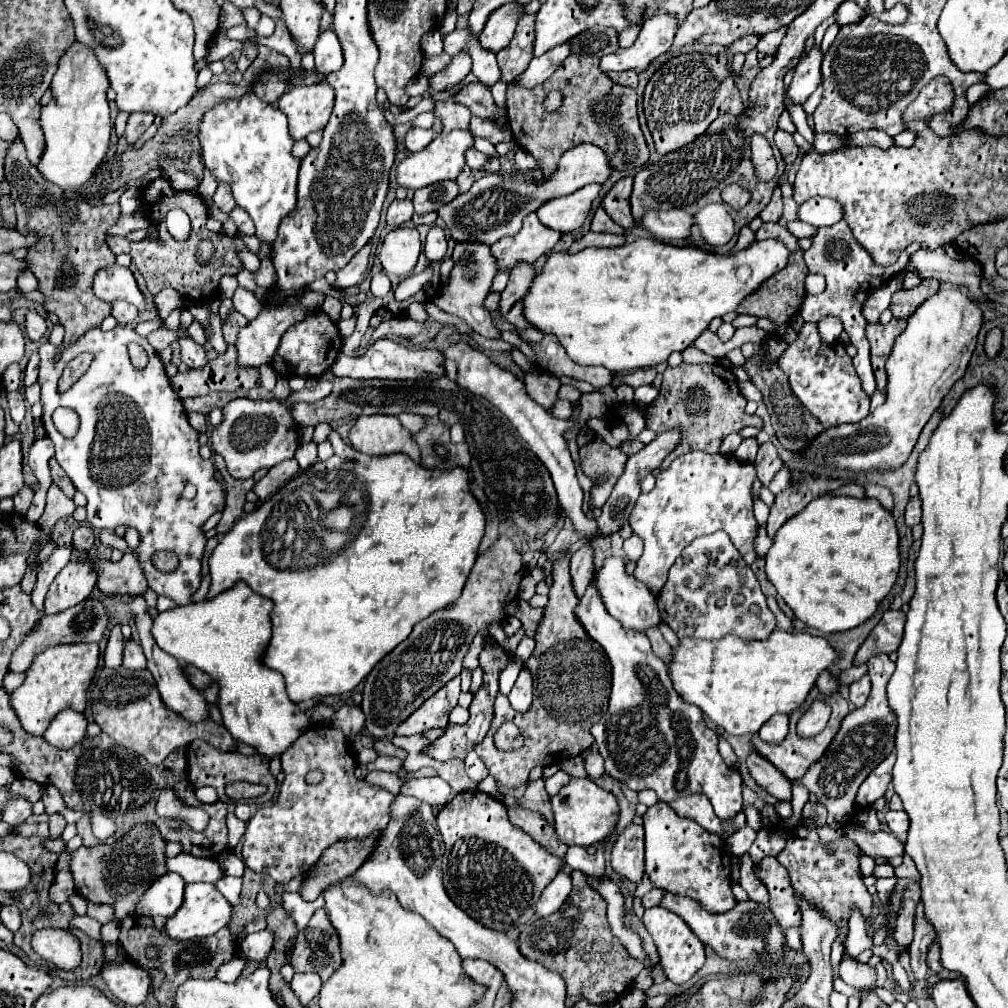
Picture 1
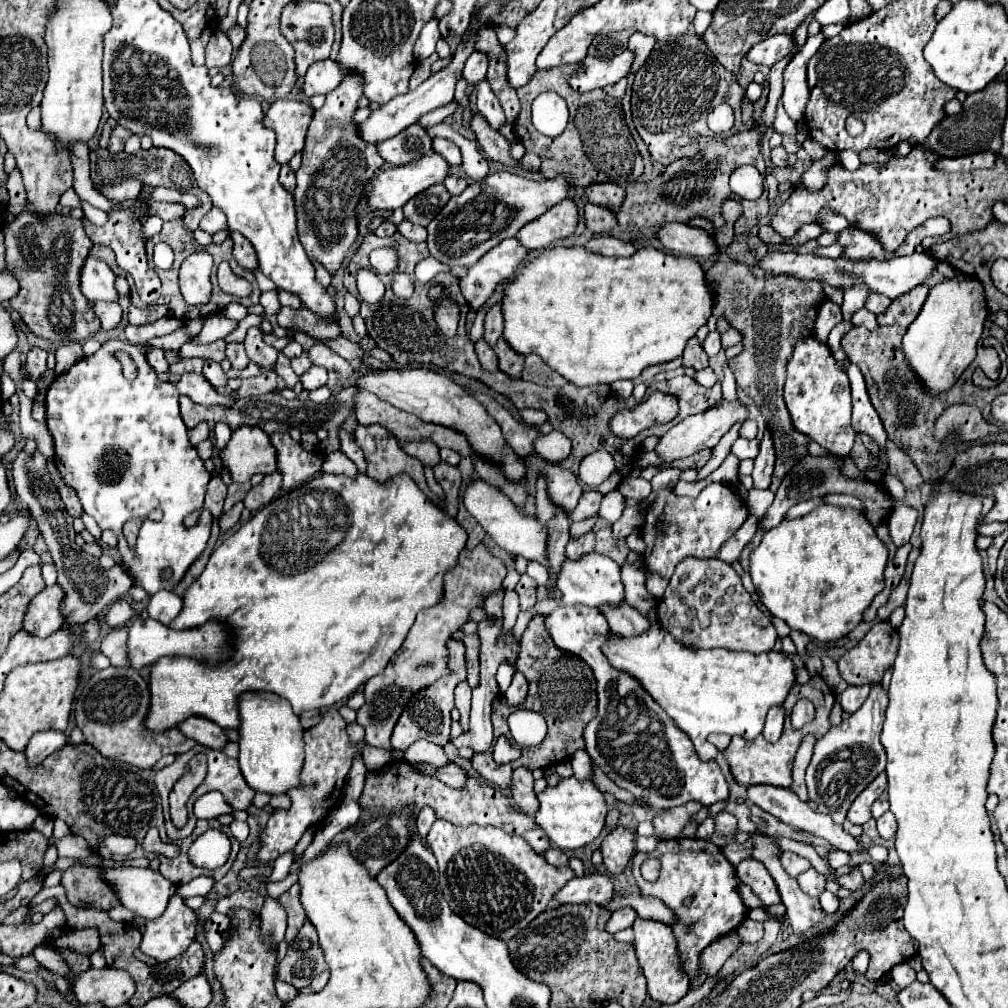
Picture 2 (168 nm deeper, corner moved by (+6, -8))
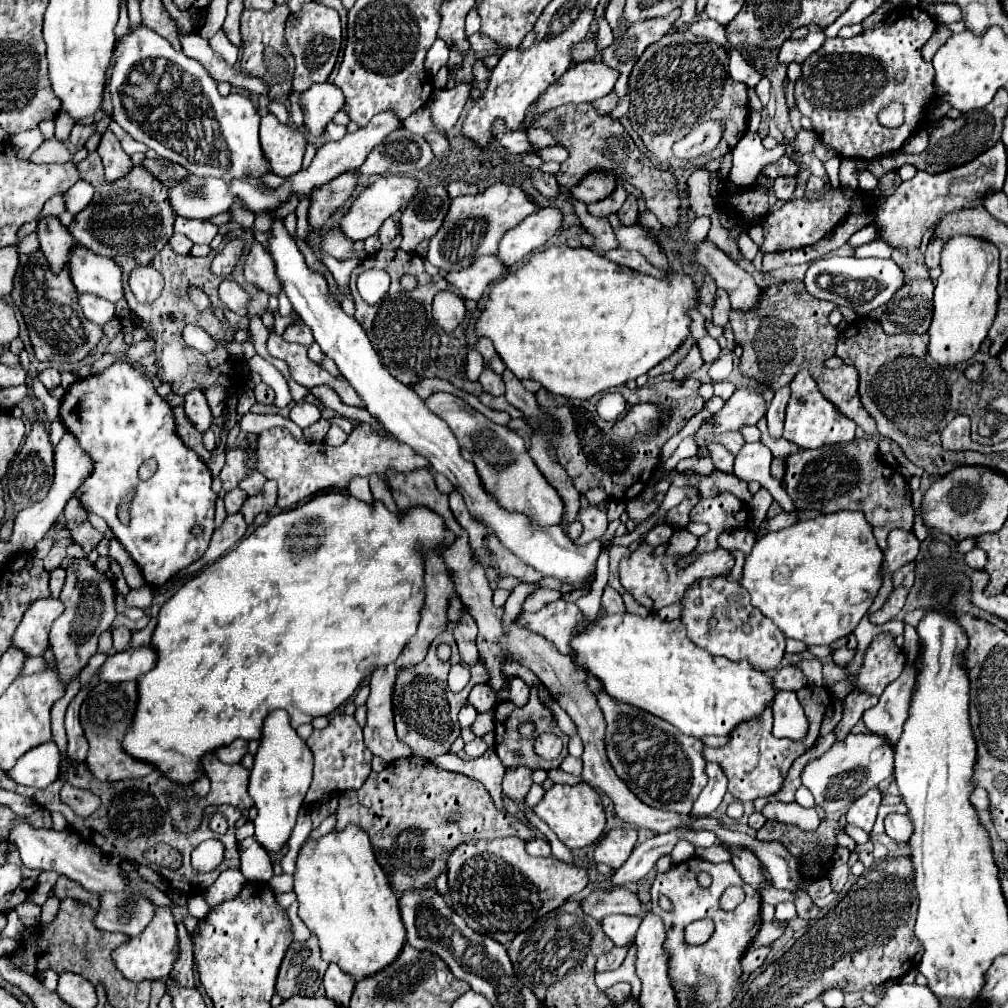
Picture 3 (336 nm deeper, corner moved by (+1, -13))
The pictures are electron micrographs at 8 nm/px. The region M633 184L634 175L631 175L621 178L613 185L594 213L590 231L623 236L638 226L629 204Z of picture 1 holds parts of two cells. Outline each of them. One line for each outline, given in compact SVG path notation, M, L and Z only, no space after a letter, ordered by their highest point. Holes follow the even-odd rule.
M634 175L621 178L603 197L601 204L609 218L627 232L638 226L636 220L633 219L629 204L633 184Z
M599 206L594 214L590 231L595 233L605 232L606 234L614 234L616 236L627 235L627 231L621 229L621 226L613 222L603 207Z

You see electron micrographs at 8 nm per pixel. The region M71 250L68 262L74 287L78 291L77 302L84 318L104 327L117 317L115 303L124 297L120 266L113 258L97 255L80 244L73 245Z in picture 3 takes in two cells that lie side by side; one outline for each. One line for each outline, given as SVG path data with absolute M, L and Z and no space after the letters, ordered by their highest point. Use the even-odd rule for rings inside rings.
M80 244L73 245L71 250L68 260L69 270L78 294L96 295L111 301L111 303L117 303L119 299L124 297L122 271L113 258L97 255Z
M77 294L77 302L84 318L104 327L117 317L115 303L91 294Z

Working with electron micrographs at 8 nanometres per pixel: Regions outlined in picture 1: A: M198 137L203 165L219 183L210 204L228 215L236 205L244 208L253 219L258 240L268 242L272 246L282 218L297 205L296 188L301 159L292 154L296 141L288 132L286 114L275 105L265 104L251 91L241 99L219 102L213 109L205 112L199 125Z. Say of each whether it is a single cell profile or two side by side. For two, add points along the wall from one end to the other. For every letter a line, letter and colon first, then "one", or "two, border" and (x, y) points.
A: two, border (218, 181), (225, 181), (230, 186), (232, 197), (236, 204)

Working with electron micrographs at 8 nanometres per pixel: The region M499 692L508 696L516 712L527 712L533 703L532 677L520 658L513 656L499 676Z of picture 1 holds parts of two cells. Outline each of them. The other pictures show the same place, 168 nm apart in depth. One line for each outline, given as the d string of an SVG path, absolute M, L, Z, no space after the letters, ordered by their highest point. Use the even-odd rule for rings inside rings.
M513 656L509 665L501 671L499 676L499 692L503 694L503 696L508 696L508 694L511 693L513 685L523 667L524 662L522 662L520 658Z
M523 667L513 685L511 693L508 694L508 699L517 713L524 713L529 710L529 707L531 707L533 698L532 677L529 670L526 667Z

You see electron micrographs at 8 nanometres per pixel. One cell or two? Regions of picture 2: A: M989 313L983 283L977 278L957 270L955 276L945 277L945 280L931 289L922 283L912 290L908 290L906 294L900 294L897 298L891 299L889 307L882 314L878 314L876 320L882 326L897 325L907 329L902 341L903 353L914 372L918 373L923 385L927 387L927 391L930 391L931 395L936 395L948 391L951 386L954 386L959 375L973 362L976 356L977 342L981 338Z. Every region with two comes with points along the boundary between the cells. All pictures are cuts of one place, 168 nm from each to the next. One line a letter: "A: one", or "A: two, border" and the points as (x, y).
A: two, border (929, 289), (921, 309), (907, 328)

